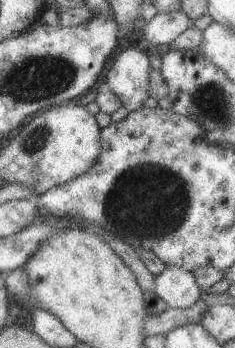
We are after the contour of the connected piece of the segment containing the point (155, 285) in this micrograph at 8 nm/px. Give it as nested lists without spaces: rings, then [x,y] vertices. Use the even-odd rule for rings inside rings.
[[[165,265],[159,273],[155,273],[151,279],[151,291],[157,299],[165,301],[169,309],[189,309],[201,295],[193,273],[177,265]]]

